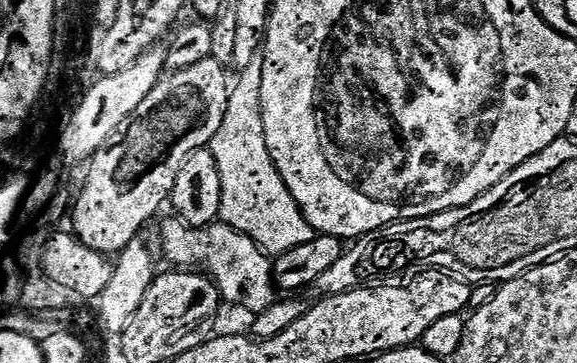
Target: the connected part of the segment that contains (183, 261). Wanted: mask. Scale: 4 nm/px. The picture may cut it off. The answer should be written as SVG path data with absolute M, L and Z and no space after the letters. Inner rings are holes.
M181 220L173 221L162 230L162 250L171 267L207 270L214 277L219 290L217 293L223 299L226 297L238 306L247 306L253 312L261 312L272 305L276 298L274 272L271 259L262 247L225 224L195 228Z

